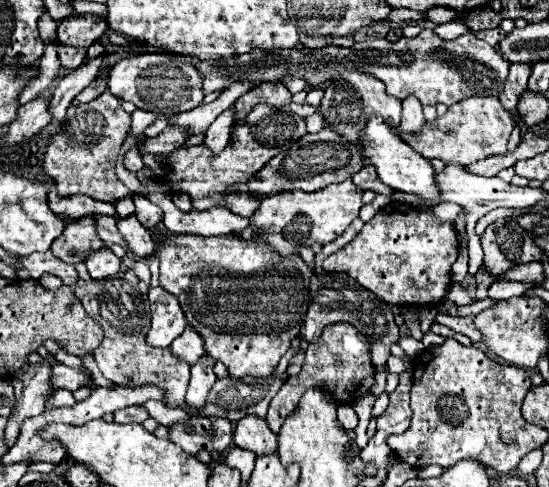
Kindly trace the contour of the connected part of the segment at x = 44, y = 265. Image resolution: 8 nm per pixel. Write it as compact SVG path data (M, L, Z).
M44 252L44 254L30 254L26 258L20 258L20 266L16 268L18 278L34 278L38 280L42 274L54 274L58 278L62 278L62 282L70 288L74 288L78 284L78 272L74 266L54 258L52 252Z

